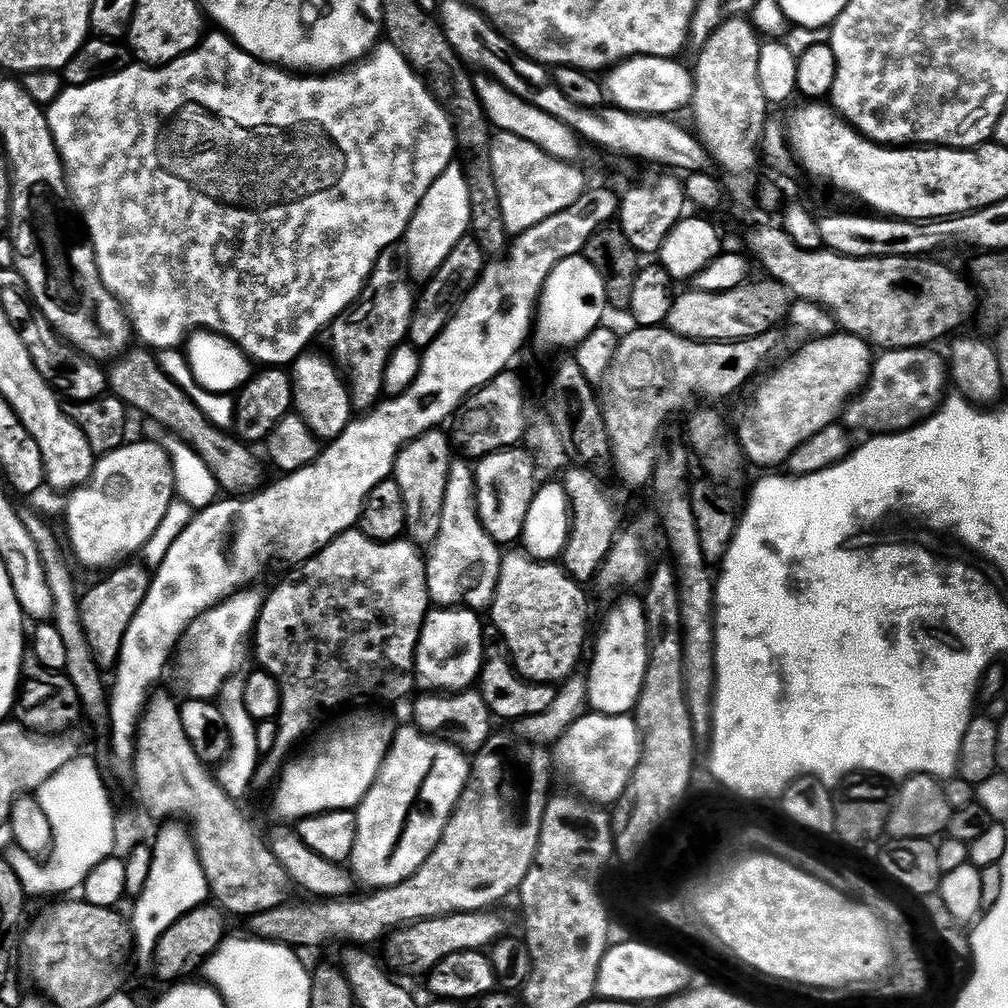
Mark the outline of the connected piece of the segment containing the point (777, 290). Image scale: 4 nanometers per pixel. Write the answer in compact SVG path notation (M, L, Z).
M745 286L735 288L729 292L710 294L709 292L698 292L689 290L680 297L675 297L672 310L668 314L666 327L671 332L676 332L687 340L703 340L705 344L723 344L726 340L750 340L753 336L764 336L789 315L790 296L783 287L771 286L772 288L752 288Z

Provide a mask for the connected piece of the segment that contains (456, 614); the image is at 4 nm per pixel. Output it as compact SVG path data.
M457 606L457 607L437 607L435 611L431 613L430 619L424 629L423 639L426 641L426 652L428 648L428 661L423 661L422 668L425 668L428 671L428 680L433 684L433 689L443 690L445 693L451 694L454 692L463 692L465 690L471 689L473 687L472 684L475 680L479 681L481 677L484 675L484 670L486 667L486 661L484 659L488 656L488 640L484 637L484 624L480 621L481 613L479 611L473 610L467 606Z

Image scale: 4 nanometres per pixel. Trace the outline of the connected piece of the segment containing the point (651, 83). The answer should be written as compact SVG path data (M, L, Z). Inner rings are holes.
M636 56L632 60L623 60L621 64L615 65L607 73L608 80L606 79L606 87L608 90L608 94L611 100L611 103L615 105L617 108L623 108L625 112L636 112L639 116L667 116L671 117L673 114L672 112L680 112L683 108L687 109L689 105L691 105L697 88L697 77L692 74L691 70L687 68L684 64L679 64L681 61L676 58L658 58L657 56Z

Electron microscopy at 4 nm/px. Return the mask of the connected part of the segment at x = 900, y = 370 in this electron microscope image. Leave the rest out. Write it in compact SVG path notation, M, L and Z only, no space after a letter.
M931 347L903 348L893 352L884 350L875 357L868 382L868 389L860 397L857 395L847 405L846 411L842 416L843 423L853 433L869 432L867 435L872 438L891 436L898 432L906 432L909 428L915 428L916 425L923 424L929 416L934 416L939 412L941 404L946 399L946 393L949 391L947 388L948 382L950 384L950 368L946 363L945 357L943 360L936 353L936 350L933 350Z

